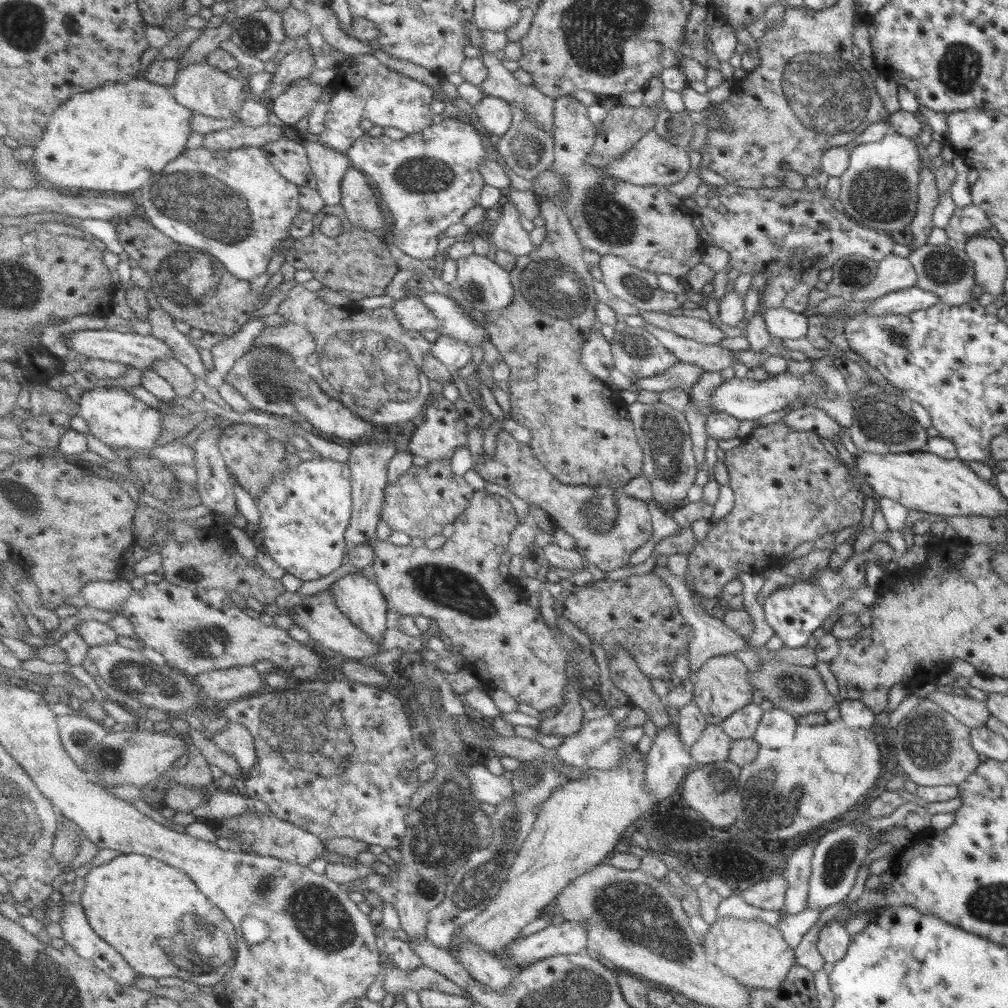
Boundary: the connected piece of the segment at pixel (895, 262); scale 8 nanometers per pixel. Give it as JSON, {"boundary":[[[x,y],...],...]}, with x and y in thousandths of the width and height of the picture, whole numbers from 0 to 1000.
{"boundary":[[[887,252],[881,253],[870,261],[869,278],[865,282],[853,288],[849,288],[845,293],[838,293],[848,299],[869,297],[887,290],[888,287],[905,286],[910,284],[910,272],[905,261],[900,256],[893,256]]]}

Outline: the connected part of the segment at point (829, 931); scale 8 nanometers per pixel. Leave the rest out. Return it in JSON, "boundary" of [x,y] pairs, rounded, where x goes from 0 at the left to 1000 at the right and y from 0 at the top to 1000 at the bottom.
{"boundary":[[[821,914],[813,925],[811,941],[818,954],[831,954],[841,942],[844,929],[835,915]]]}

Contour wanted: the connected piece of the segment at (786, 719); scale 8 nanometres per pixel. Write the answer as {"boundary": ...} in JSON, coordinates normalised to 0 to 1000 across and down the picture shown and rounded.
{"boundary":[[[768,701],[757,706],[747,733],[754,741],[770,744],[782,740],[788,734],[791,720],[789,712],[782,706]]]}

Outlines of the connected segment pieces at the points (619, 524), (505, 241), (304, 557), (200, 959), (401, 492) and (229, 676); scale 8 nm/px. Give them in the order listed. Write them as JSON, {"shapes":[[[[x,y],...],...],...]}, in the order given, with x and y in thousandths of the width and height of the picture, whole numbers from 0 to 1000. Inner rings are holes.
{"shapes":[[[[504,426],[494,430],[494,442],[491,452],[480,451],[476,459],[470,458],[472,467],[482,476],[501,482],[524,499],[530,499],[543,507],[552,523],[557,523],[572,538],[572,546],[598,567],[624,562],[625,554],[649,532],[648,509],[642,497],[625,492],[621,487],[604,482],[562,480],[532,452],[528,441],[518,440]]],[[[505,198],[498,205],[498,216],[490,222],[486,238],[494,247],[506,250],[512,255],[528,253],[535,245],[528,240],[527,230],[518,222],[517,208]]],[[[312,454],[308,457],[300,457],[296,463],[287,464],[283,470],[277,470],[273,472],[273,477],[269,480],[263,490],[254,494],[254,500],[259,507],[259,519],[258,528],[255,530],[255,535],[258,541],[264,542],[266,548],[269,550],[271,556],[275,558],[279,563],[283,563],[285,568],[293,570],[302,576],[317,575],[317,573],[323,573],[327,569],[331,569],[335,563],[339,563],[345,554],[344,542],[344,530],[346,522],[350,516],[351,506],[351,493],[350,493],[350,465],[347,459],[340,459],[334,456]]],[[[124,847],[112,851],[108,856],[91,860],[88,867],[84,870],[85,880],[81,887],[80,897],[85,902],[85,907],[88,909],[90,918],[93,923],[106,933],[111,938],[117,941],[123,947],[138,966],[144,969],[151,968],[154,971],[163,970],[167,968],[175,968],[182,972],[189,973],[196,978],[216,976],[224,968],[224,964],[232,959],[233,954],[236,952],[236,922],[233,917],[226,911],[226,908],[218,901],[203,885],[192,875],[188,867],[181,864],[179,861],[174,861],[172,858],[166,857],[165,854],[157,853],[152,849],[145,849],[142,847]]],[[[447,454],[427,457],[423,462],[413,461],[395,478],[384,482],[380,516],[392,526],[425,536],[440,530],[442,521],[450,519],[464,506],[472,490],[472,484],[462,478],[460,471],[450,468]]],[[[253,661],[208,666],[195,670],[192,674],[201,681],[207,694],[215,697],[220,694],[230,697],[242,693],[264,680],[264,670],[254,665]]]]}

